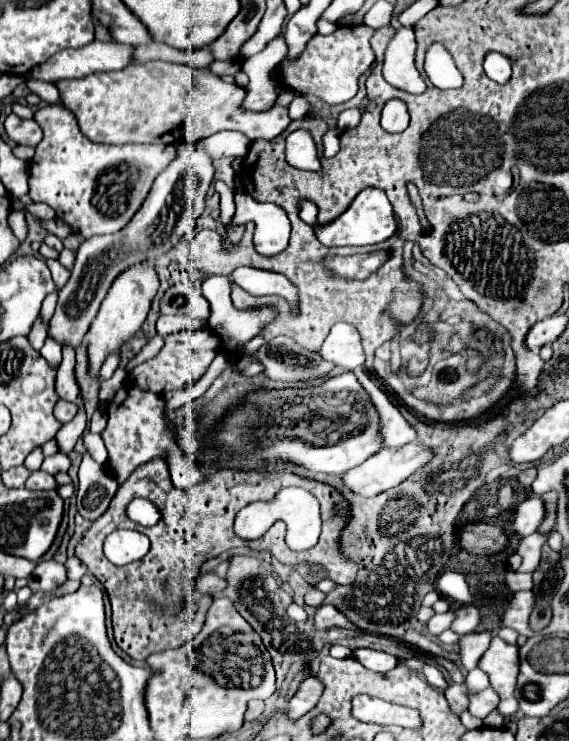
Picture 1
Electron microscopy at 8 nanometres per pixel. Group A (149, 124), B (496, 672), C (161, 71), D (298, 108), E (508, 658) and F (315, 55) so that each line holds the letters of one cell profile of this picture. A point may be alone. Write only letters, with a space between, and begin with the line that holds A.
A C
B E
D
F

